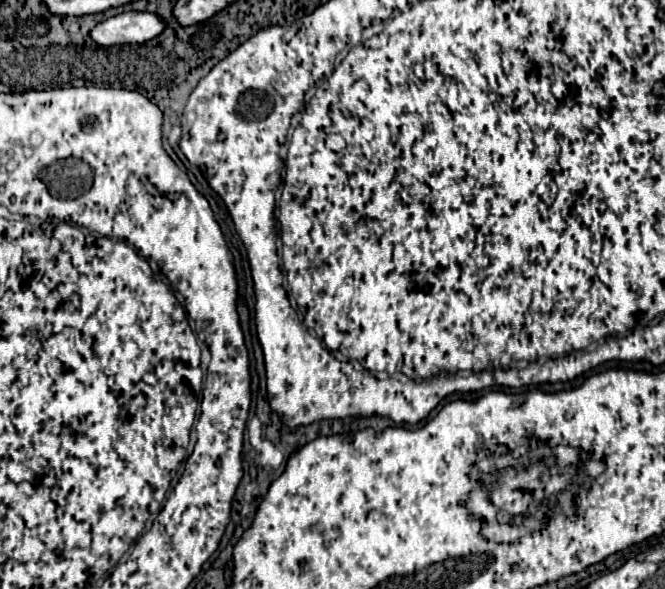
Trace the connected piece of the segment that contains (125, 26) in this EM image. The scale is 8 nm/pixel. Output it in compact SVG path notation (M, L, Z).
M122 12L100 22L92 32L92 40L100 46L142 44L166 30L166 22L152 12Z

